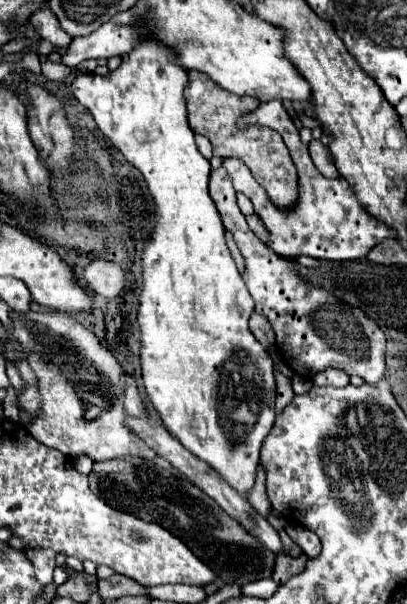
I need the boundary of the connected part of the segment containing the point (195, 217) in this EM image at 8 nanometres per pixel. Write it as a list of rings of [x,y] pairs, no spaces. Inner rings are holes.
[[[139,42],[131,54],[121,56],[123,64],[115,72],[93,78],[77,74],[73,94],[93,114],[97,126],[113,146],[143,174],[155,202],[155,228],[143,244],[143,290],[137,310],[145,392],[165,428],[191,454],[205,460],[237,494],[247,498],[255,484],[261,444],[275,422],[273,360],[249,330],[247,322],[253,314],[253,298],[225,244],[221,214],[217,214],[217,206],[209,198],[209,160],[197,150],[193,130],[187,124],[183,98],[187,72],[169,56],[169,50],[159,42]],[[193,414],[205,418],[209,438],[199,438],[193,432]]]

